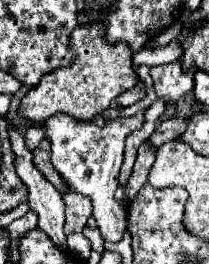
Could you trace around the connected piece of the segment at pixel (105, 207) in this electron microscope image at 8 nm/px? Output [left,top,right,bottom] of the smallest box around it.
[45,112,145,240]

